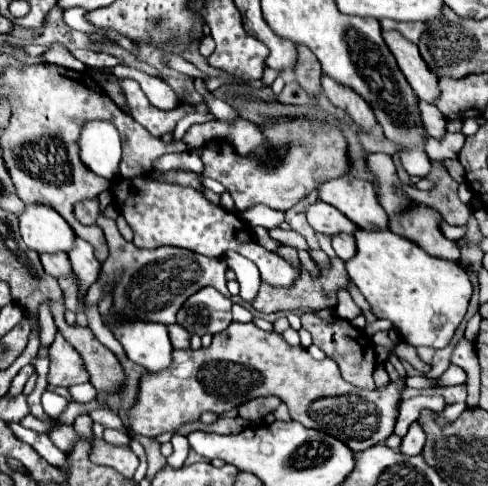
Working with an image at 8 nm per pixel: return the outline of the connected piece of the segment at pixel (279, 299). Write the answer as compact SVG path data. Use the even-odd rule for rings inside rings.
M280 246L276 250L276 254L280 254L282 258L286 258L294 268L300 270L300 276L296 278L296 282L288 288L282 288L282 286L270 286L266 282L260 284L260 290L256 294L256 298L250 302L254 310L262 312L262 314L272 314L272 312L280 312L280 310L302 310L302 312L314 312L314 310L324 310L324 308L336 308L338 306L338 298L336 298L336 292L340 288L348 290L348 284L350 284L350 278L346 274L346 268L344 268L344 260L340 258L330 258L330 266L328 268L318 268L320 270L320 276L314 278L308 270L304 270L300 258L298 258L298 250L292 248L292 246Z

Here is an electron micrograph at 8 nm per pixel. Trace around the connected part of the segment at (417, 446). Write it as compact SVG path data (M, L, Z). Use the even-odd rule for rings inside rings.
M414 422L408 430L408 434L402 438L402 444L400 444L400 452L406 454L406 456L416 456L422 452L422 446L424 446L424 430L420 430L420 424Z

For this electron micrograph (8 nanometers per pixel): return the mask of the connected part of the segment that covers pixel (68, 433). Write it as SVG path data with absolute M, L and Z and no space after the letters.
M66 424L66 426L54 426L48 436L56 444L56 448L60 448L64 454L70 454L70 450L74 448L74 444L78 440L76 430L70 424Z

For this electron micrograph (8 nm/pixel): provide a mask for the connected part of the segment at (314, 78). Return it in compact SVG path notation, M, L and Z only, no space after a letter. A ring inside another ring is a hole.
M298 44L296 50L298 50L298 60L296 60L296 66L294 66L296 82L298 82L308 94L320 92L322 70L320 70L318 58L308 50L308 46L300 46L300 44Z

